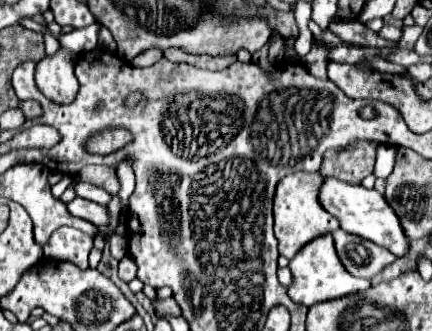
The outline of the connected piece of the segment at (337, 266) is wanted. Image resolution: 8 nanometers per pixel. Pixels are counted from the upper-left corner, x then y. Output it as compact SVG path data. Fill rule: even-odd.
M326 233L322 237L312 239L310 243L306 243L296 257L290 261L290 271L292 271L292 283L288 285L288 297L294 303L312 307L314 303L322 303L328 299L338 299L344 297L346 293L354 293L354 291L362 291L370 287L368 279L360 279L360 277L352 277L344 265L340 263L336 249L334 249L334 241L332 235Z

